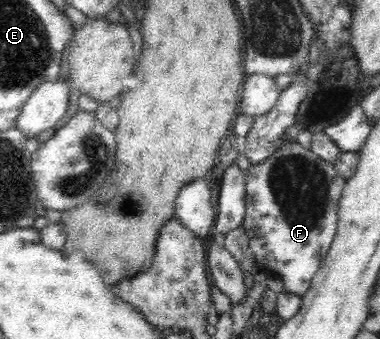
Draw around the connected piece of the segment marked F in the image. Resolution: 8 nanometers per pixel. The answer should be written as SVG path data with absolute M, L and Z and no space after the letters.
M285 139L282 142L282 146L272 154L268 156L264 162L260 164L252 165L248 168L247 174L245 176L245 216L242 222L242 228L246 231L246 234L249 238L249 249L252 251L252 254L255 256L256 264L263 268L269 275L278 277L282 282L284 282L284 289L288 293L292 293L298 296L302 296L311 285L312 277L316 274L316 271L319 269L321 262L324 260L324 257L327 255L327 252L332 244L334 235L337 231L338 224L338 203L344 186L346 186L347 179L341 177L336 170L336 167L331 162L326 162L321 160L317 154L314 154L310 149L306 149L300 145L296 140L289 141Z

